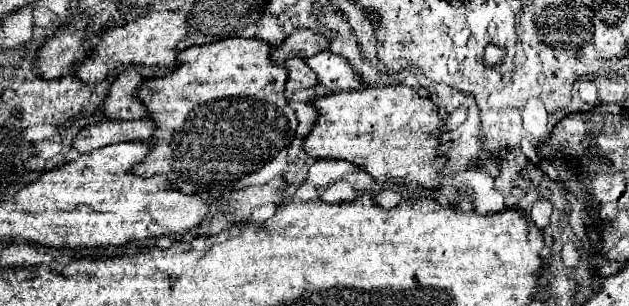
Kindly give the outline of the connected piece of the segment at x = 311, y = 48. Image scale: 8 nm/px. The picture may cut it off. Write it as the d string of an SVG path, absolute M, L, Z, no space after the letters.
M300 28L300 30L294 30L290 36L286 36L284 42L272 50L270 60L284 64L288 58L294 58L294 56L310 58L326 48L328 48L328 40L322 34Z

